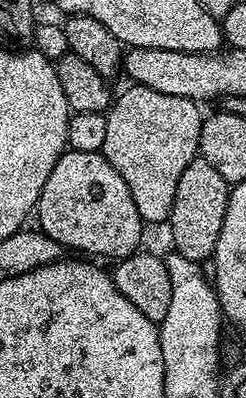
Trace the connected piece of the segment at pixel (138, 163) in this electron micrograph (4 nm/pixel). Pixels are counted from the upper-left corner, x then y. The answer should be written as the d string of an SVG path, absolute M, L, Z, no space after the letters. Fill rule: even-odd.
M129 85L122 95L114 98L105 115L107 138L100 152L111 169L127 181L142 224L169 222L179 177L199 155L203 112L197 107L200 106L187 97L171 97L171 93L155 93L155 89Z

